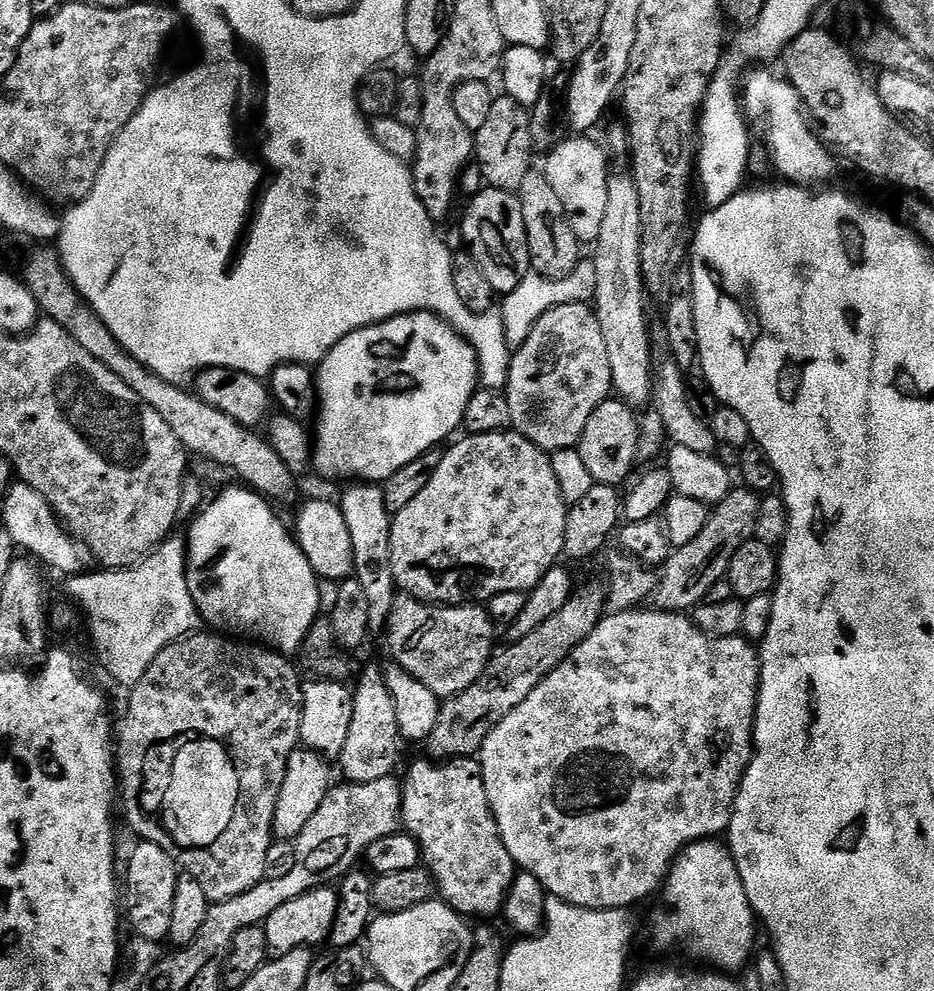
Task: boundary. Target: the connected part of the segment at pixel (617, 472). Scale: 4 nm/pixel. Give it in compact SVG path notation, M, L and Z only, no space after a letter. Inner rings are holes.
M619 398L603 400L598 410L590 414L590 422L586 422L586 430L582 430L582 438L578 447L586 467L590 469L590 474L597 484L620 486L633 475L632 467L637 467L638 464L636 455L639 437L640 420L637 413Z

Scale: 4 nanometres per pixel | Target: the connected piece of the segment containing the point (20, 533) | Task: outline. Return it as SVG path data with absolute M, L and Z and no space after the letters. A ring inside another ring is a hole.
M19 482L13 483L12 487L8 489L8 496L2 502L2 508L4 508L2 522L6 526L6 530L10 530L10 538L21 553L35 558L45 569L53 568L56 572L64 572L63 574L79 574L85 571L85 549L81 547L76 537L61 524L56 511L48 505L46 498L42 498L42 494L38 494L38 490L34 490L34 486Z

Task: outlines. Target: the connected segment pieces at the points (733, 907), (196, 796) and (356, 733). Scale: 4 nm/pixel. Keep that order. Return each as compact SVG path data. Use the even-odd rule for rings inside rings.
M719 839L689 844L672 863L662 884L658 899L664 908L652 916L652 944L658 951L688 948L690 955L704 963L701 965L728 974L736 974L747 964L749 967L758 948L758 917L746 898L746 886L742 886L732 853Z
M172 762L170 770L170 782L164 790L164 796L160 798L160 804L156 806L151 815L164 826L164 840L172 846L172 850L208 850L208 844L218 844L222 836L228 832L230 822L234 820L234 802L236 802L236 782L238 774L228 772L230 766L198 766L188 762Z
M383 671L368 672L358 680L355 681L352 693L354 718L350 718L350 734L346 734L346 744L342 746L338 764L344 771L343 779L347 783L369 784L397 771L395 768L400 760L402 741L398 718L394 718L394 702L388 693Z

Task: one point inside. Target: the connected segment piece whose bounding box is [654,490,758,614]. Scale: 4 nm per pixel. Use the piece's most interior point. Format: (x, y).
(691, 570)

